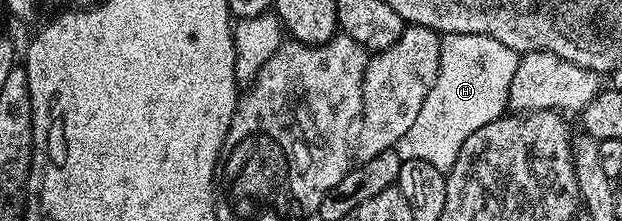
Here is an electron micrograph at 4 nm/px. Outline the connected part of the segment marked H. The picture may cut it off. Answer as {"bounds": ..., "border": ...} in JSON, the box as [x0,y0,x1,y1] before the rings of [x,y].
{"bounds":[394,34,521,169],"border":[[[443,34],[438,79],[434,79],[434,87],[430,87],[418,119],[414,119],[410,131],[394,146],[400,160],[423,159],[433,167],[452,169],[458,151],[462,151],[462,143],[466,143],[478,127],[486,127],[486,123],[505,116],[510,83],[514,71],[518,71],[520,58],[521,54],[506,47],[506,43],[498,43],[498,39],[486,35]]]}

